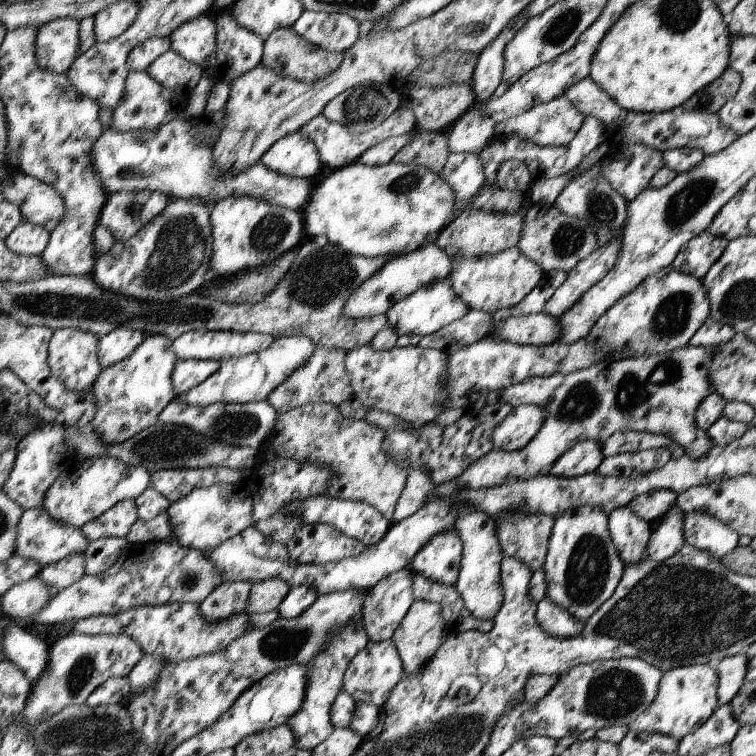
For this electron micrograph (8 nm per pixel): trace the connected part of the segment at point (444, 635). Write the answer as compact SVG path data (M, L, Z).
M415 600L391 638L403 662L405 676L412 677L417 675L427 662L432 660L432 657L435 656L436 651L447 640L448 636L449 632L446 630L441 606L437 603Z

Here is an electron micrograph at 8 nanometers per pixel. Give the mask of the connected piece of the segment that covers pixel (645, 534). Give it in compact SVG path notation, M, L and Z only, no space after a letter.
M620 507L608 515L609 531L621 561L635 565L645 559L651 528L649 522L637 517L633 510Z

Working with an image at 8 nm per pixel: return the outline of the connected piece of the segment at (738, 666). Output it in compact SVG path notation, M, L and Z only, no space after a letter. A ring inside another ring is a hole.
M745 652L724 657L715 667L718 675L717 699L726 705L738 694L745 682L749 659Z

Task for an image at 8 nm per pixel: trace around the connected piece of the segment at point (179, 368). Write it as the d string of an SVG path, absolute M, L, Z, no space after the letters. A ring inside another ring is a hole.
M179 359L172 376L176 396L188 393L202 384L221 367L221 362L213 360Z

